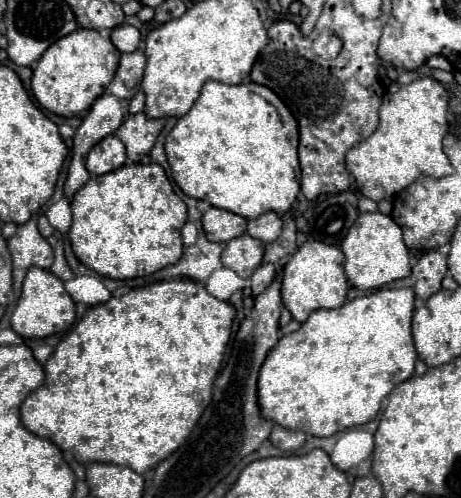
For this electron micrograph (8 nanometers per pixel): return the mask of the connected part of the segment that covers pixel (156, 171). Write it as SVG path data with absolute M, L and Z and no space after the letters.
M123 164L113 172L91 176L71 198L73 226L69 230L78 260L101 276L127 280L148 276L175 264L183 254L181 228L187 222L187 206L175 194L163 166Z

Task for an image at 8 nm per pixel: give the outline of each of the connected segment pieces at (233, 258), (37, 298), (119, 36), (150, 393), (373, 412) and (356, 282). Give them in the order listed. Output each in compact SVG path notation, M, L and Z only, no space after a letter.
M241 234L233 240L229 240L223 248L223 266L235 270L241 278L249 278L251 272L261 264L265 252L265 242L249 236L249 234Z
M29 268L23 292L10 319L10 326L24 339L42 339L67 330L75 320L75 302L65 292L63 280L45 268Z
M119 24L111 30L111 42L117 46L119 52L133 52L141 46L141 34L135 26Z
M163 280L163 282L155 282L148 286L133 288L122 296L112 296L111 300L107 300L105 304L91 306L71 332L59 342L55 352L45 362L47 378L43 386L33 390L21 404L23 426L33 434L51 440L61 450L71 451L75 459L83 465L91 462L109 462L129 466L137 474L143 475L143 472L147 472L149 468L155 468L161 460L165 460L171 452L175 452L185 442L197 424L201 412L209 404L211 388L222 368L223 356L230 341L233 318L235 318L235 308L229 302L223 302L211 296L205 290L205 286L195 280Z
M381 288L381 290L373 290L367 292L365 296L359 296L347 304L343 304L341 308L335 310L317 310L309 316L307 322L301 324L301 328L293 334L287 334L279 340L277 348L269 352L267 360L261 366L259 372L259 384L261 386L261 394L259 394L259 406L261 406L261 414L269 420L273 420L275 424L283 426L283 428L293 428L293 430L303 430L309 432L313 436L331 436L339 430L351 428L351 426L361 426L367 424L369 420L373 420L377 416L377 412L381 410L381 402L383 398L403 380L411 378L415 372L415 362L417 362L417 350L413 346L413 336L411 336L411 318L415 312L415 292L413 288Z
M361 212L341 242L341 250L345 254L345 274L349 282L361 290L379 288L397 278L405 278L411 272L409 250L403 242L401 228L383 212Z

